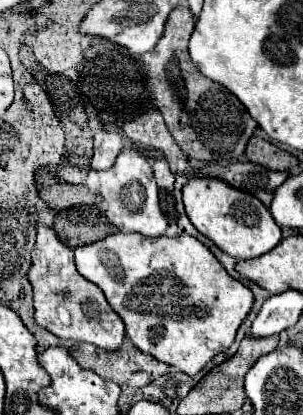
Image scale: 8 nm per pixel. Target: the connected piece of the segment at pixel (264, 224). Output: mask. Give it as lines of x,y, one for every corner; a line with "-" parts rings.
190,177
182,193
184,207
192,225
234,259
254,259
258,255
264,255
282,239
282,231
274,223
274,217
256,197
232,189
220,179

